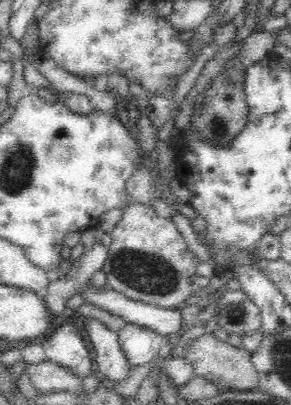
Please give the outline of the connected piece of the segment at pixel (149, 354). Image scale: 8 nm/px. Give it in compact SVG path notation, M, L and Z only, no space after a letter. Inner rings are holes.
M127 323L118 333L119 342L133 367L148 365L156 359L166 338L151 329Z

